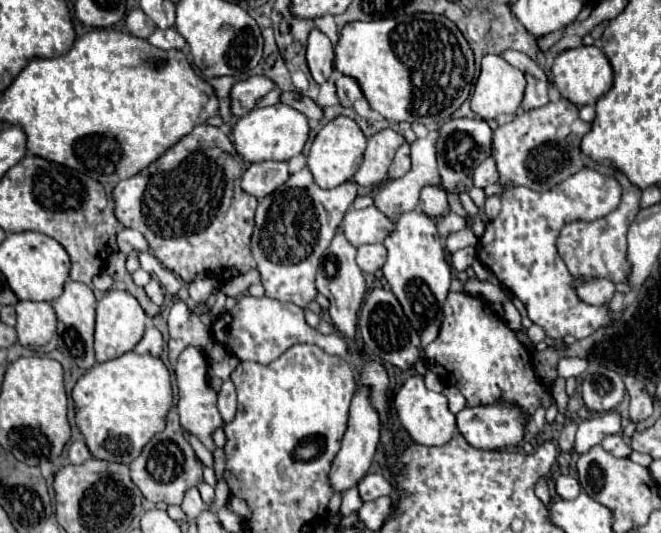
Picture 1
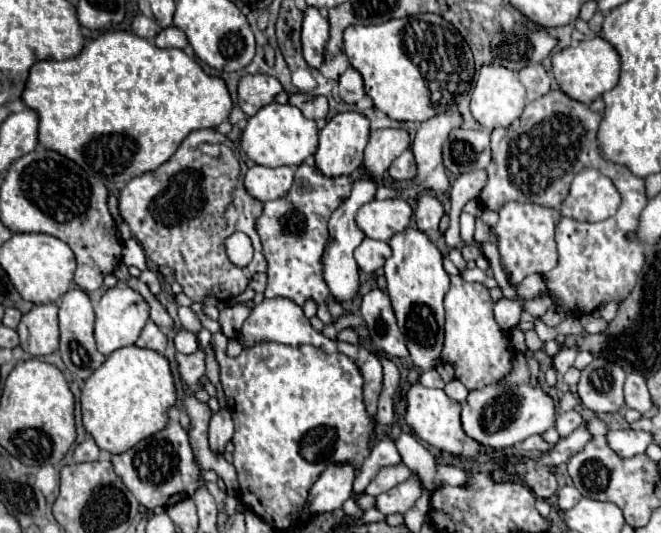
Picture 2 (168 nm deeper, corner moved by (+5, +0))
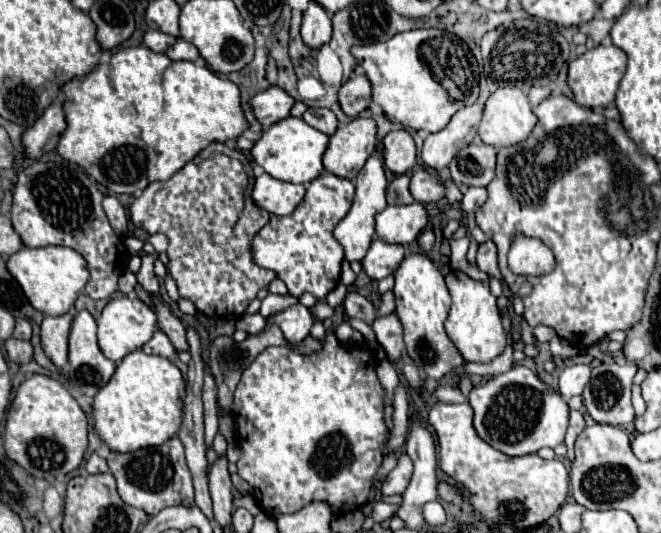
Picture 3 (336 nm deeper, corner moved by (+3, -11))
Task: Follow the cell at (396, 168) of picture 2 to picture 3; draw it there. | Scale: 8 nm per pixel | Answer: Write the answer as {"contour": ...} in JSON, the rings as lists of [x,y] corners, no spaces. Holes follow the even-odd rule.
{"contour":[[[414,166],[410,172],[410,192],[422,204],[436,204],[444,200],[444,184],[422,166]]]}

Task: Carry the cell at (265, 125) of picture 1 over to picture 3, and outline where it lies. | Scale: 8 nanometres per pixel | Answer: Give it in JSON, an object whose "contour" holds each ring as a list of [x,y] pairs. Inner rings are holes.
{"contour":[[[288,116],[276,124],[272,124],[270,128],[266,128],[262,132],[260,140],[252,146],[250,154],[252,154],[254,162],[264,168],[266,174],[270,174],[278,180],[286,180],[286,182],[294,182],[294,184],[306,184],[324,172],[322,154],[324,154],[326,146],[328,146],[326,134],[308,126],[302,118]]]}

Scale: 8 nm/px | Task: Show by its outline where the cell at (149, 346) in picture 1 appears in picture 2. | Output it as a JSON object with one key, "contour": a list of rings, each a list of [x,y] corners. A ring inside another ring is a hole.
{"contour":[[[148,321],[148,323],[146,323],[144,331],[140,333],[140,337],[138,337],[138,341],[136,341],[138,347],[154,349],[154,351],[158,351],[158,353],[164,353],[166,343],[168,343],[168,339],[166,339],[164,331],[162,331],[154,321]]]}

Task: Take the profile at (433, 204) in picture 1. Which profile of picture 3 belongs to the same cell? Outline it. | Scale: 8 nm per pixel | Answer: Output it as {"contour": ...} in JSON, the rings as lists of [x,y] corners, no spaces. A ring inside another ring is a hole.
{"contour":[[[424,228],[422,230],[422,234],[418,236],[418,246],[420,246],[420,250],[422,252],[430,252],[432,248],[434,248],[434,244],[436,244],[436,238],[438,238],[438,234],[436,234],[436,230],[434,228]]]}

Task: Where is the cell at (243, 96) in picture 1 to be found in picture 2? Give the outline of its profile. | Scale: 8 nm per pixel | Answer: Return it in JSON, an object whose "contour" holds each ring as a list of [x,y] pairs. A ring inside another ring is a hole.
{"contour":[[[244,75],[238,85],[238,103],[242,111],[252,117],[264,105],[270,105],[276,95],[282,91],[282,85],[276,77],[270,75]]]}

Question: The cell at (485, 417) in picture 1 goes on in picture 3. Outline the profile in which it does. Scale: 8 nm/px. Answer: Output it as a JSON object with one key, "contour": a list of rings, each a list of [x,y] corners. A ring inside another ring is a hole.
{"contour":[[[512,366],[508,372],[474,386],[468,402],[474,410],[476,434],[502,454],[524,456],[534,454],[544,446],[554,448],[564,442],[568,428],[568,404],[528,366]]]}

